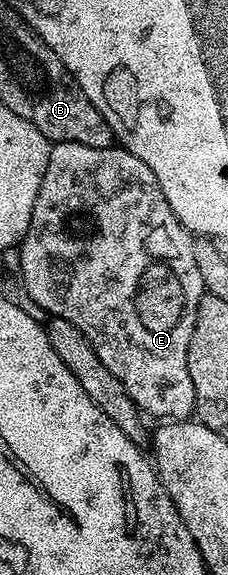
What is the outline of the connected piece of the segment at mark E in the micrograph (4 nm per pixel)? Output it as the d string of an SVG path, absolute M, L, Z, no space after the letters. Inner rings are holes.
M54 143L50 147L47 170L43 174L43 182L39 186L39 198L35 198L35 210L31 210L31 226L25 236L29 239L29 244L19 245L19 258L21 259L21 280L25 283L26 294L43 311L49 312L50 317L58 316L79 326L79 330L89 340L95 354L99 354L99 362L103 362L103 366L107 366L107 370L111 370L111 374L115 374L115 378L119 378L119 382L123 382L127 394L131 394L131 398L146 417L158 416L156 419L161 422L190 419L194 415L197 403L195 402L195 386L191 382L191 374L187 370L187 346L191 342L191 334L195 330L197 307L201 297L206 295L206 290L195 264L192 249L194 233L188 232L179 222L179 218L175 218L175 210L171 210L171 206L167 206L167 198L163 198L163 190L159 190L159 182L155 178L155 174L151 174L151 166L147 166L147 162L135 158L135 154L131 154L120 146L96 148L80 144L78 148L64 148L62 144ZM73 160L81 160L81 164L77 164L77 172L73 172ZM76 212L82 212L83 215L93 219L97 233L90 240L76 240L65 229L65 223Z

